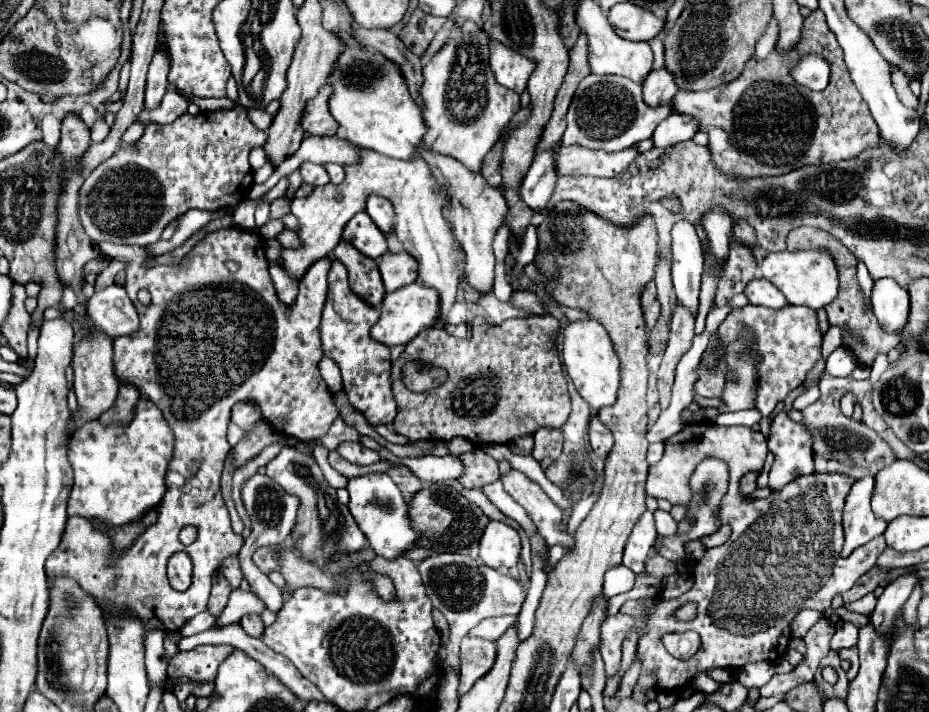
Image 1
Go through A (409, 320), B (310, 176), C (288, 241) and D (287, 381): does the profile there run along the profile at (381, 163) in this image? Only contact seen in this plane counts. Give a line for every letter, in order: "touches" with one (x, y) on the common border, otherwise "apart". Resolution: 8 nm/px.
A: touches (438, 296)
B: touches (322, 185)
C: touches (298, 242)
D: touches (310, 265)

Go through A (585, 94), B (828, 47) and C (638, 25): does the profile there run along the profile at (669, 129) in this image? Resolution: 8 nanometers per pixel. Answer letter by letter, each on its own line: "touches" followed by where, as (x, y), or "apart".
A: touches (659, 123)
B: touches (689, 115)
C: apart

